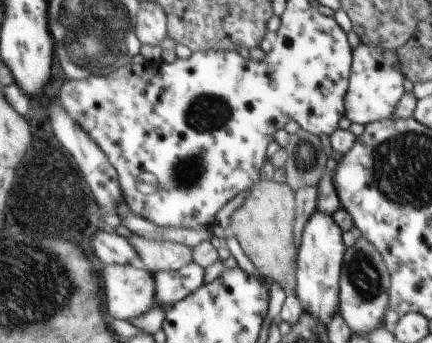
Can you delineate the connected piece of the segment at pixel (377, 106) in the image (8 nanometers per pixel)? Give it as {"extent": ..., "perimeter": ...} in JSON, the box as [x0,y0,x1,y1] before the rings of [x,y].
{"extent":[344,42,405,125],"perimeter":[[[361,42],[353,50],[352,55],[352,68],[344,101],[346,118],[351,122],[367,125],[392,117],[396,105],[405,93],[404,79],[404,72],[402,72],[396,50],[368,46]]]}

